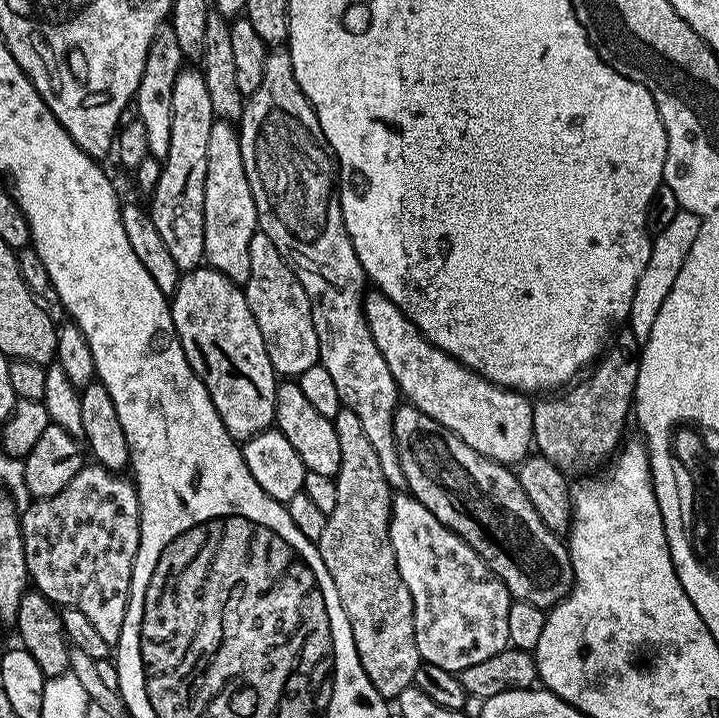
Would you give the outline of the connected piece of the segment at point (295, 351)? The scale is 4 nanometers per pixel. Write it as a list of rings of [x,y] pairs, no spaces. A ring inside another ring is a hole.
[[[257,231],[250,238],[250,278],[243,285],[244,297],[250,306],[250,314],[262,330],[266,342],[266,354],[272,363],[272,369],[280,378],[299,378],[310,366],[320,363],[318,334],[314,334],[314,318],[310,310],[310,298],[302,290],[302,282],[294,270],[278,254],[278,249],[266,234]]]

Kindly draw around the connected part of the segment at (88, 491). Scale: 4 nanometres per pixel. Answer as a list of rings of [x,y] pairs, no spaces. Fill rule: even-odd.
[[[88,462],[70,478],[70,482],[66,482],[66,486],[62,486],[62,490],[58,490],[58,494],[45,500],[33,499],[31,503],[28,509],[20,512],[29,581],[35,591],[61,609],[82,610],[86,619],[98,629],[99,636],[114,646],[122,634],[122,622],[126,622],[134,558],[140,541],[140,499],[135,483],[127,475]]]

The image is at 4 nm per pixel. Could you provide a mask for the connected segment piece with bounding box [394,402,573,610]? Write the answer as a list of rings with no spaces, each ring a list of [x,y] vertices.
[[[407,402],[401,403],[394,414],[394,438],[398,446],[398,456],[402,462],[407,491],[415,500],[422,502],[422,506],[426,506],[426,510],[430,510],[430,514],[434,514],[434,518],[438,518],[438,522],[442,522],[442,526],[446,526],[454,534],[458,534],[458,538],[462,538],[476,551],[478,558],[482,558],[482,562],[486,562],[488,569],[503,582],[508,593],[512,595],[513,600],[534,602],[534,606],[551,610],[551,608],[560,603],[568,595],[568,591],[572,588],[573,574],[572,559],[568,556],[567,543],[549,530],[542,522],[542,518],[538,518],[538,510],[534,510],[534,506],[530,506],[530,498],[526,498],[526,490],[522,490],[515,471],[509,465],[499,464],[496,460],[491,460],[482,454],[478,454],[478,450],[466,446],[466,442],[462,442],[462,438],[458,438],[453,432],[446,430],[446,426],[434,422],[434,418],[422,414],[413,404]]]

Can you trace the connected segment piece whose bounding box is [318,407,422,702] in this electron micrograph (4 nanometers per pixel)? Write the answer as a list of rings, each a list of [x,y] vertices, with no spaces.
[[[341,407],[332,425],[338,430],[338,447],[342,449],[342,462],[334,478],[338,498],[318,547],[330,578],[334,578],[340,605],[346,610],[362,670],[374,682],[374,690],[392,702],[402,690],[413,687],[422,663],[418,642],[414,642],[414,602],[402,574],[398,574],[396,551],[390,546],[394,489],[382,474],[378,454],[366,439],[358,414]]]

